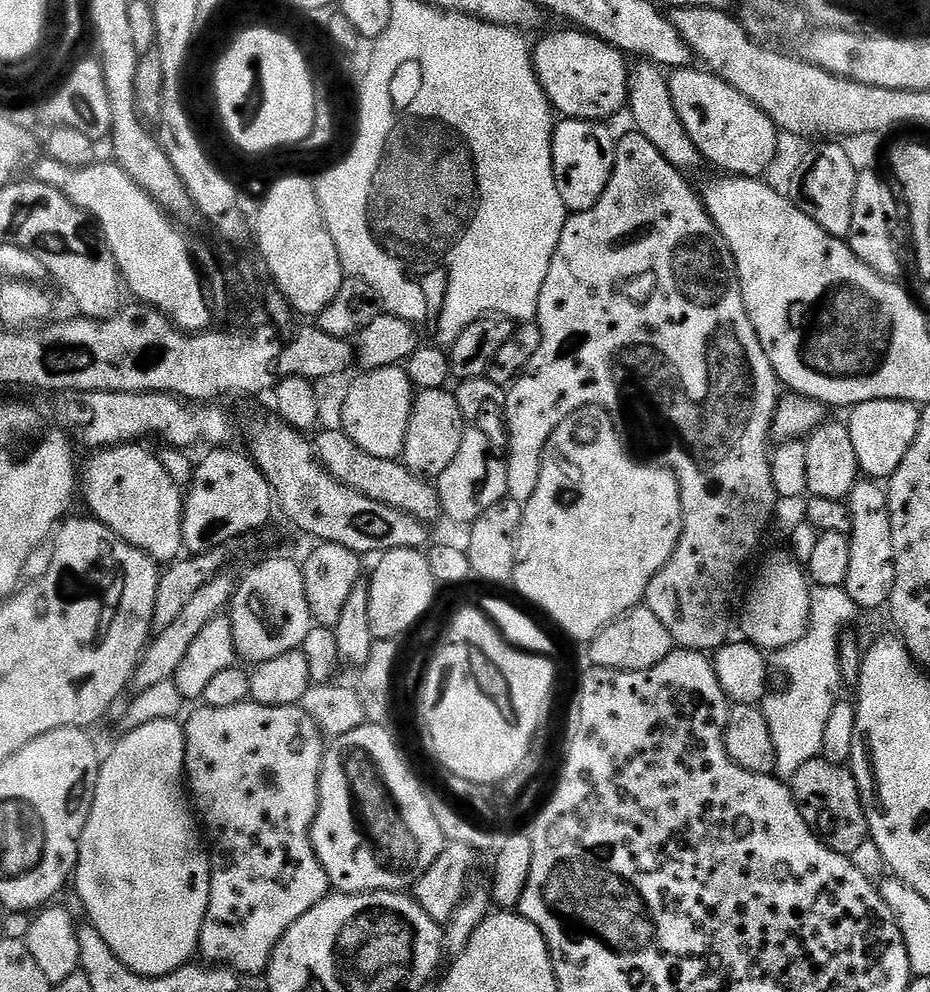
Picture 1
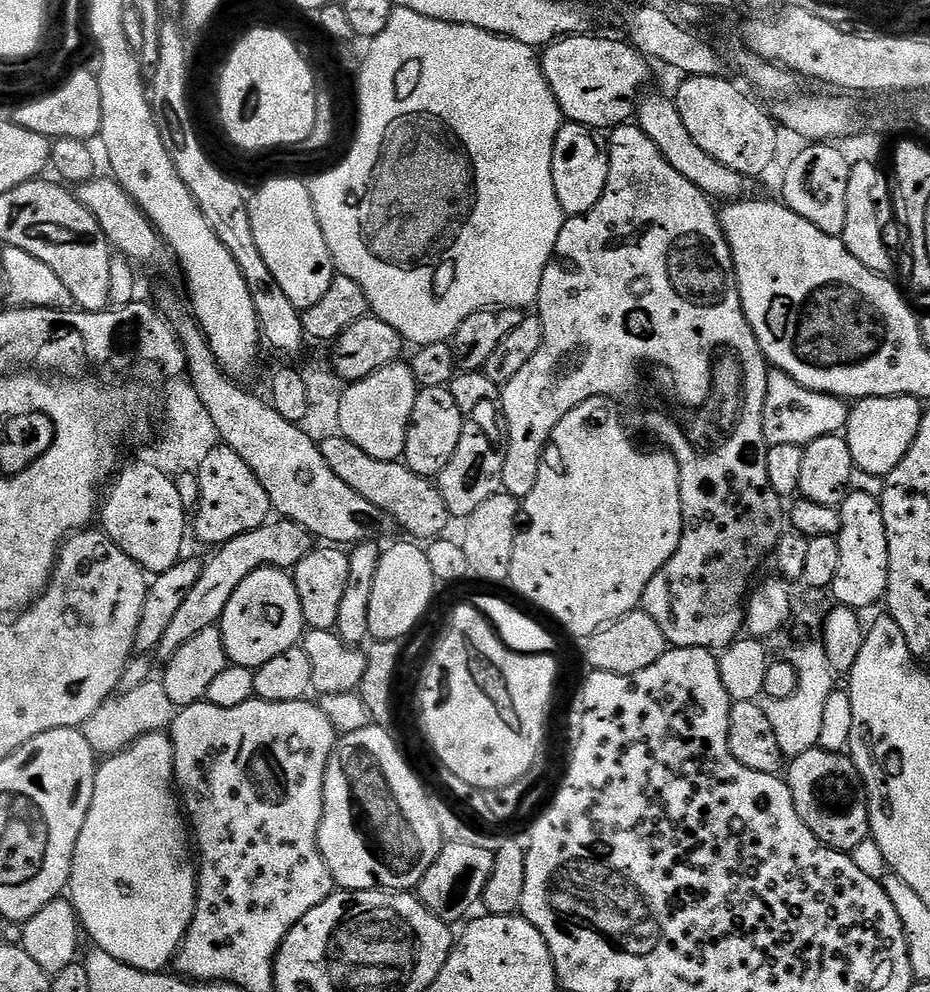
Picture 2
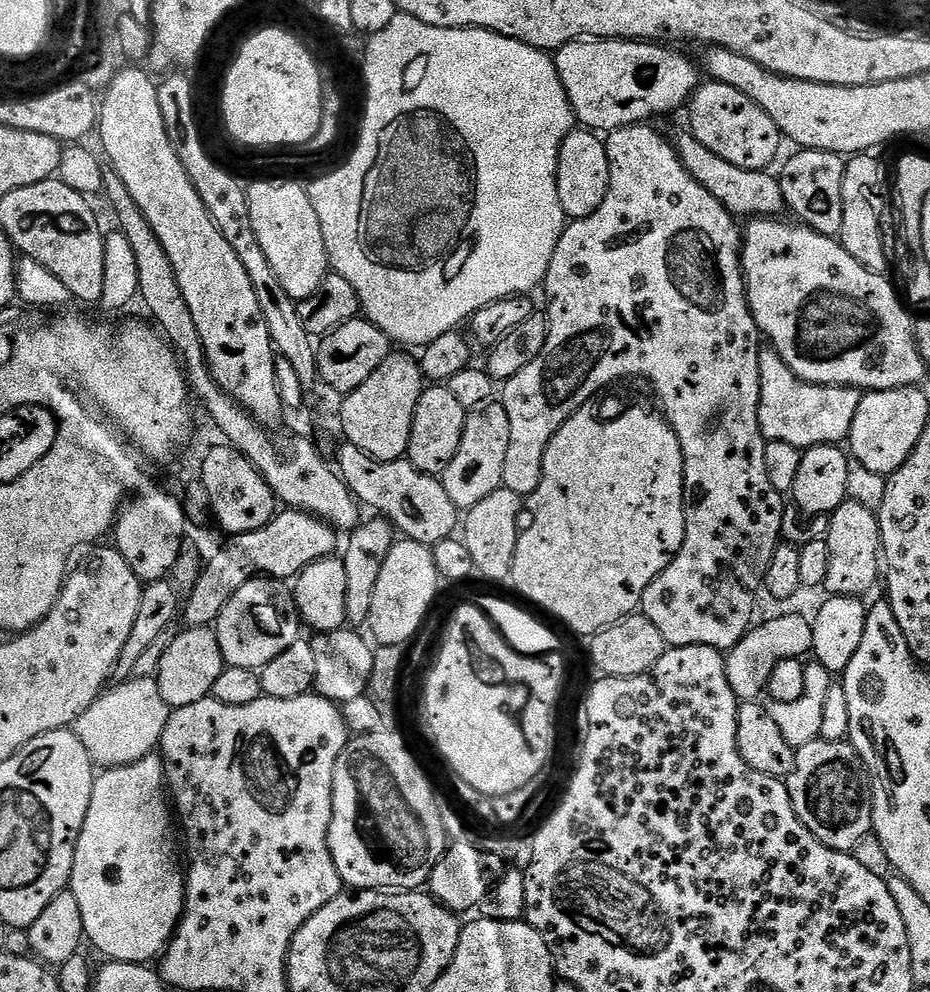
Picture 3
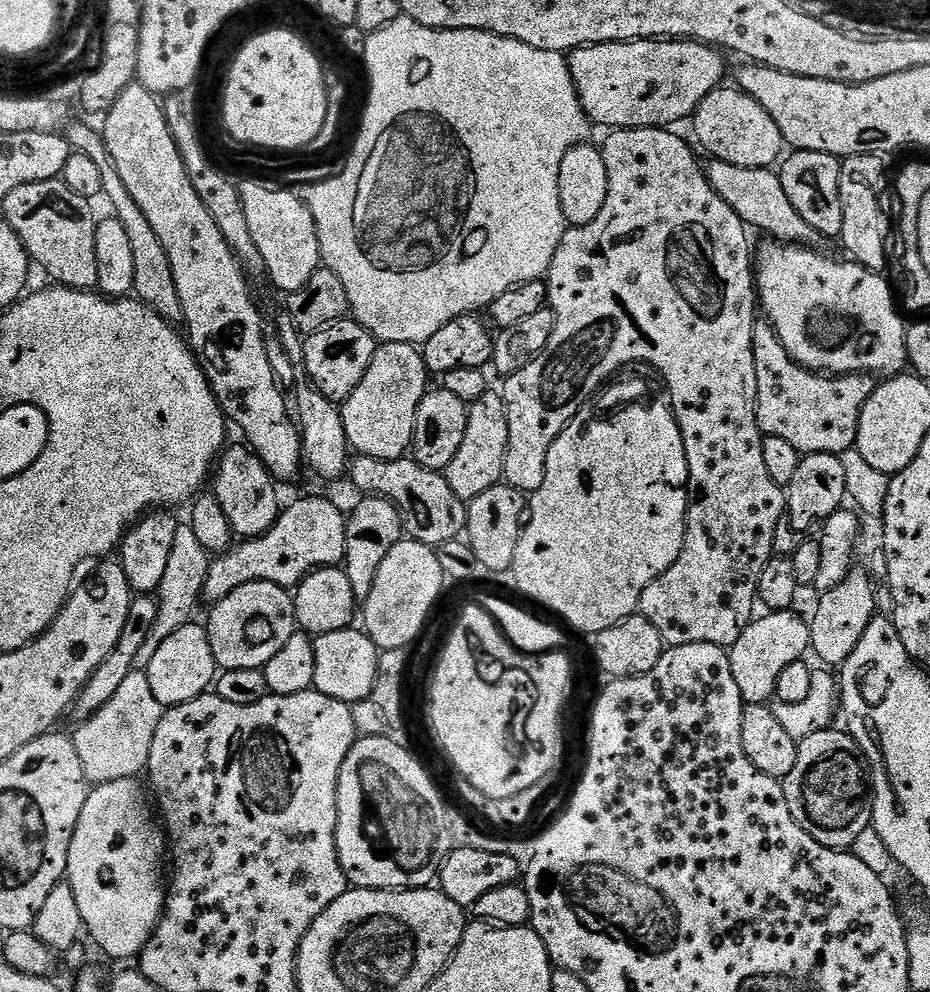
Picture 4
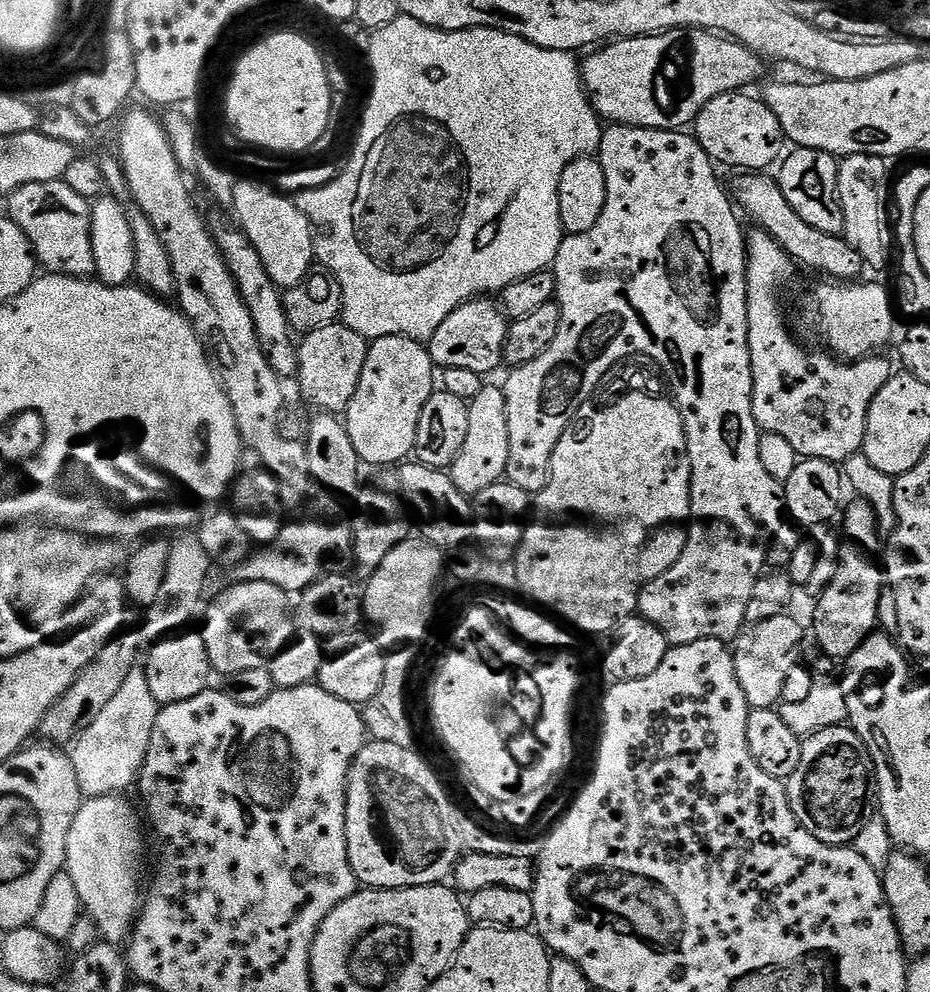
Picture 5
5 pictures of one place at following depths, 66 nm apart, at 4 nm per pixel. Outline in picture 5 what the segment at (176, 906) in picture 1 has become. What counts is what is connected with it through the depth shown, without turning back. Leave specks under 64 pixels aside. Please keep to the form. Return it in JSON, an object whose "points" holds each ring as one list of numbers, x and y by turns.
{"points":[[120,794,85,799,74,818,74,826,70,826,70,838,66,838,64,859,66,870,70,878,74,878,74,887,78,890,83,911,96,925,99,935,108,942,127,941,142,903,142,884,140,888,140,867,144,864,144,832,140,829,142,816,135,803,132,805,130,801,124,799,128,798]]}

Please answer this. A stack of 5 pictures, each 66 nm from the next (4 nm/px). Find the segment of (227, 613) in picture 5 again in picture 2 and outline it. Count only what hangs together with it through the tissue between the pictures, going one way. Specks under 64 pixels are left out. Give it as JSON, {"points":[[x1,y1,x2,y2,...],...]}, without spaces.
{"points":[[259,568,226,602,226,610,222,614,219,625,222,634,222,642,226,646,226,654,231,663,243,668,258,669,270,658,278,658,278,654,286,654,286,650,297,647,301,643,306,631,304,615,302,614,302,602,298,598,296,581,283,568]]}

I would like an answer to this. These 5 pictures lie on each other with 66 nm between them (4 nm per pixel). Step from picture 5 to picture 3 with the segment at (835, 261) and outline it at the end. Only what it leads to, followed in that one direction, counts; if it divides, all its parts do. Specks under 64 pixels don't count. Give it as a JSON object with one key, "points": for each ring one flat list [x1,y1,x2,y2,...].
{"points":[[684,130,680,137,675,137,674,147,682,166,686,166,694,182,710,190,710,194,714,194,714,198,718,198,718,202,722,202,722,206,732,213,733,217,776,218,783,213,780,211,785,211,782,186,775,175,771,176,773,174,771,171,742,170,738,166,730,166,726,158,718,158,718,154,710,154,710,150,706,150,706,146,695,140,688,130]]}

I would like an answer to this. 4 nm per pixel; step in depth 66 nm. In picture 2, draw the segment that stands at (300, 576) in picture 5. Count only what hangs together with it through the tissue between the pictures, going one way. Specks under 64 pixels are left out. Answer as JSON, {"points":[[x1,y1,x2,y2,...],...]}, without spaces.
{"points":[[283,518,275,522,263,524,258,530,250,530,246,534,238,534,238,538,230,538,230,542,219,545,212,556,212,561,204,564,204,573,194,582,194,590,186,594,182,606,178,606,178,614,174,614,174,619,166,629,166,634,162,637,162,642,156,647,155,655,161,661,167,662,172,655,194,634,202,634,202,630,219,625,222,614,226,610,226,602,254,574,259,568,283,568,285,570,295,569,302,558,311,552,314,547,314,537,302,526,294,523,293,520]]}

